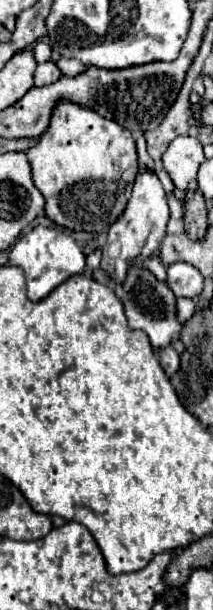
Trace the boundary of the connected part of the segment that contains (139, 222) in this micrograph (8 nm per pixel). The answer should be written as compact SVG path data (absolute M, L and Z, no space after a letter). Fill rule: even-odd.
M140 167L136 181L134 181L132 197L126 205L126 211L108 229L106 243L102 247L102 265L100 267L108 273L108 277L122 283L132 261L144 261L146 257L150 257L160 247L160 241L164 239L168 217L170 217L170 211L168 211L166 191L158 179L158 173L150 171L146 167Z

